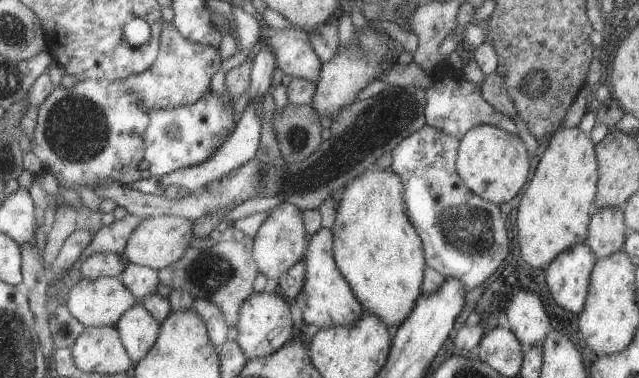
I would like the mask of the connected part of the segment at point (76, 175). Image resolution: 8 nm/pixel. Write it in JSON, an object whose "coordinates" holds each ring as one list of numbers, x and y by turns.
{"coordinates":[[163,21,158,38,158,53,147,70,123,80,85,79,77,81,70,88,56,86,38,106,30,151,40,160,42,171,49,173,64,188,80,184,92,190,101,179,113,179,117,183,130,185,140,179,137,164,144,158,143,131,150,121,150,112,172,109,199,100,208,91,209,80,219,70,220,61,218,46,187,40,171,21]]}

